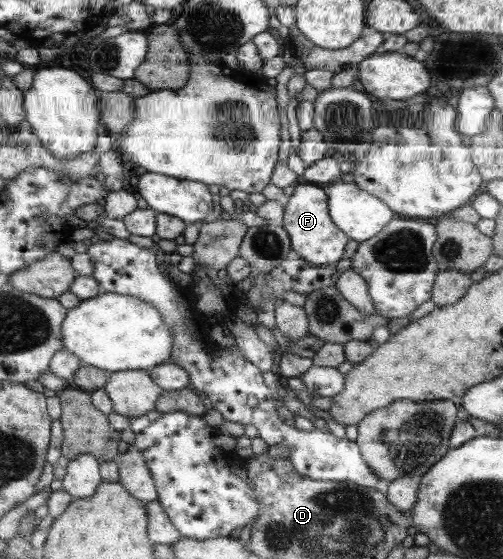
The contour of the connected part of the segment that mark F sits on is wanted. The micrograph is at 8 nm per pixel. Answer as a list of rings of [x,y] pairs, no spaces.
[[[308,182],[296,183],[293,193],[287,197],[283,206],[283,215],[280,225],[289,236],[291,249],[314,266],[334,264],[340,260],[345,252],[344,244],[349,242],[348,237],[335,225],[329,216],[328,196],[323,186]]]

